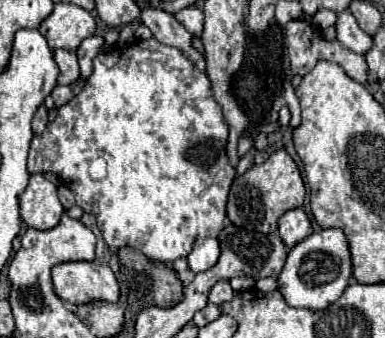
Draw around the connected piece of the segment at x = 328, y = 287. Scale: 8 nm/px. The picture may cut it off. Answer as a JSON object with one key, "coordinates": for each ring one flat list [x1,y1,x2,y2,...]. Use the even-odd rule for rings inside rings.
{"coordinates":[[321,229,301,243,297,243,289,255,283,271,279,273,279,291,291,307,307,307,321,311,335,303,349,285,351,255,349,243,341,229]]}

